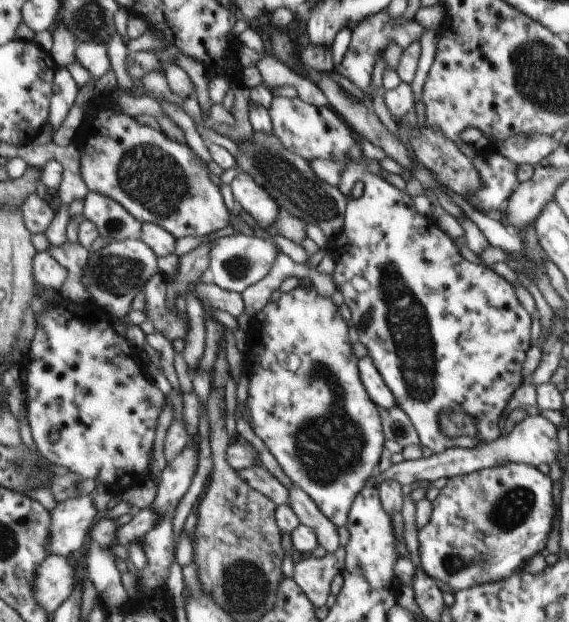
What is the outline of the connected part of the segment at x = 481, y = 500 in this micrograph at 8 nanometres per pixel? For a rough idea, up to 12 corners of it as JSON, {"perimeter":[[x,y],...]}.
{"perimeter":[[516,462],[451,477],[417,566],[455,592],[547,543],[553,481]]}

